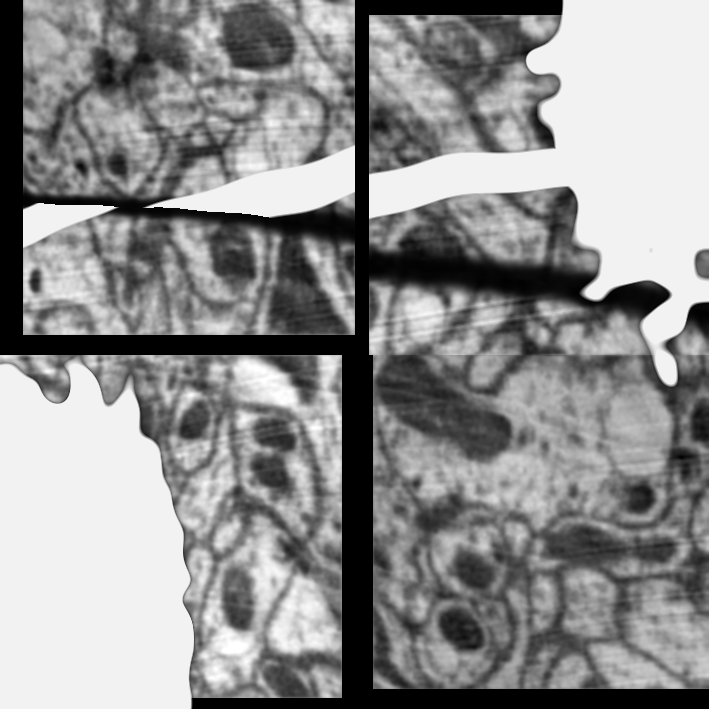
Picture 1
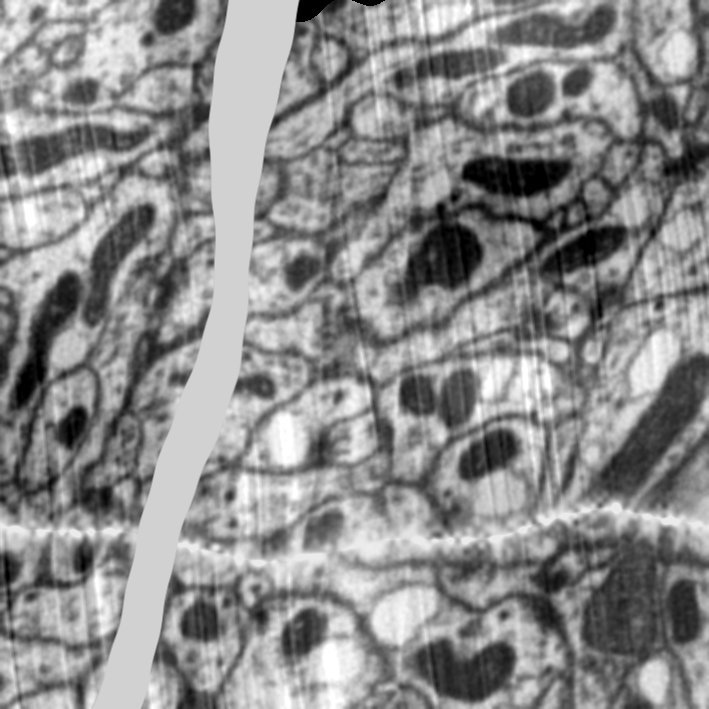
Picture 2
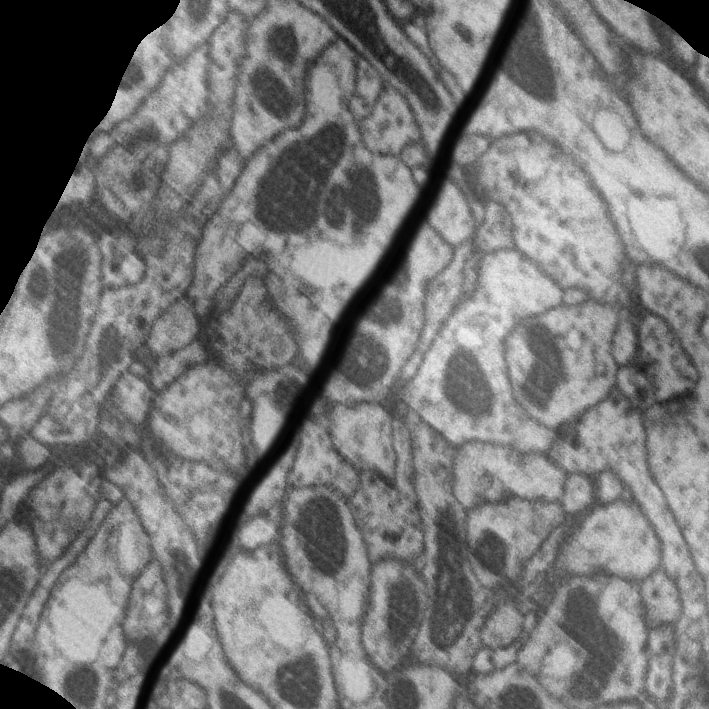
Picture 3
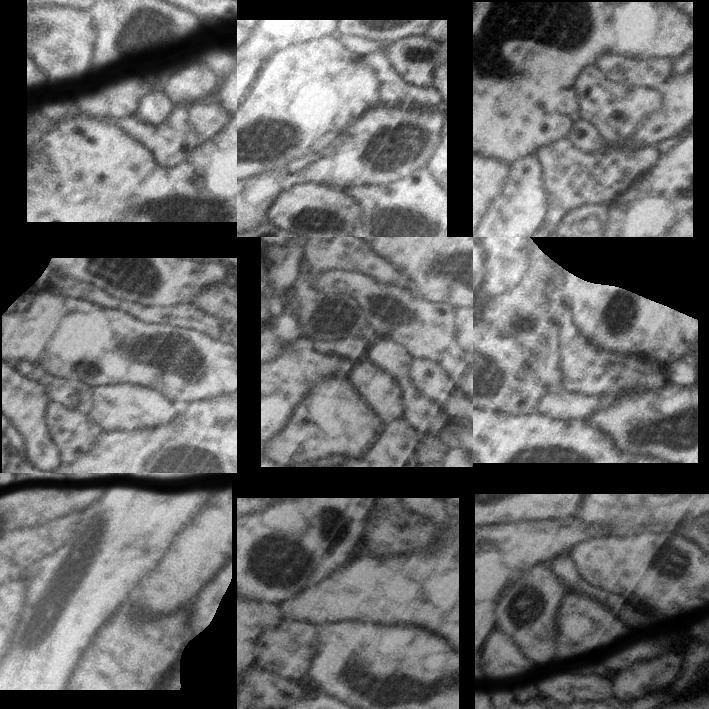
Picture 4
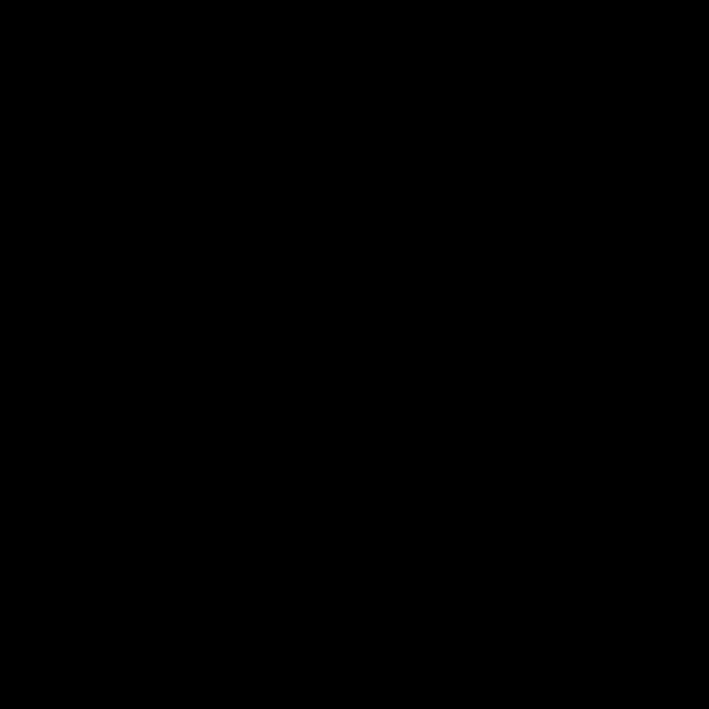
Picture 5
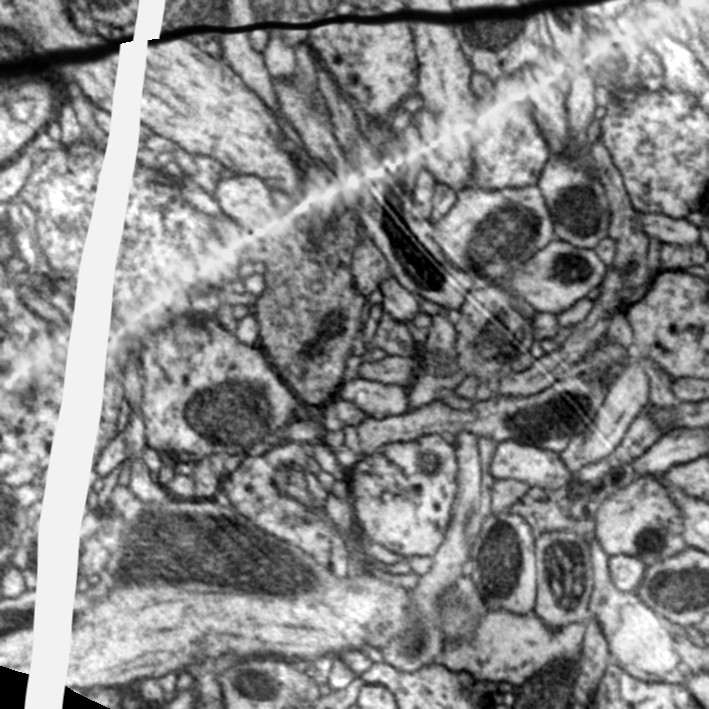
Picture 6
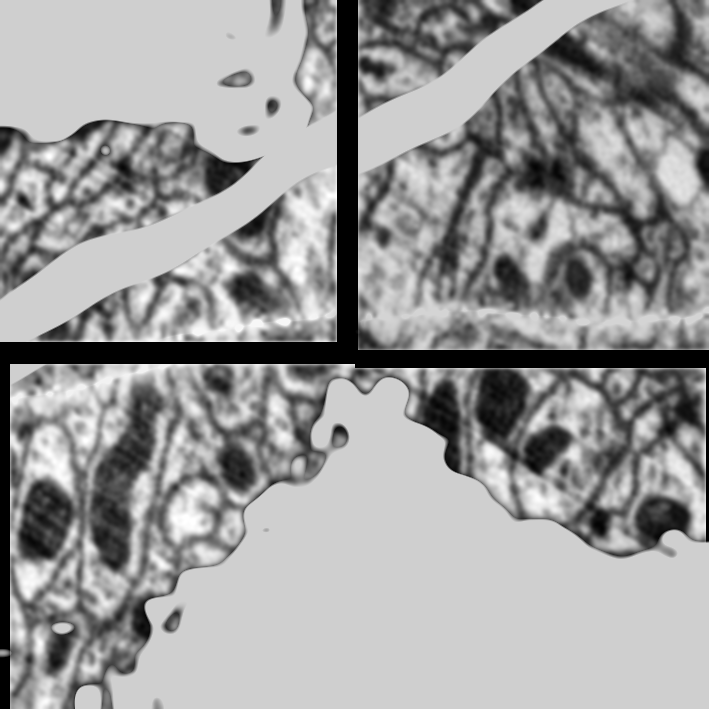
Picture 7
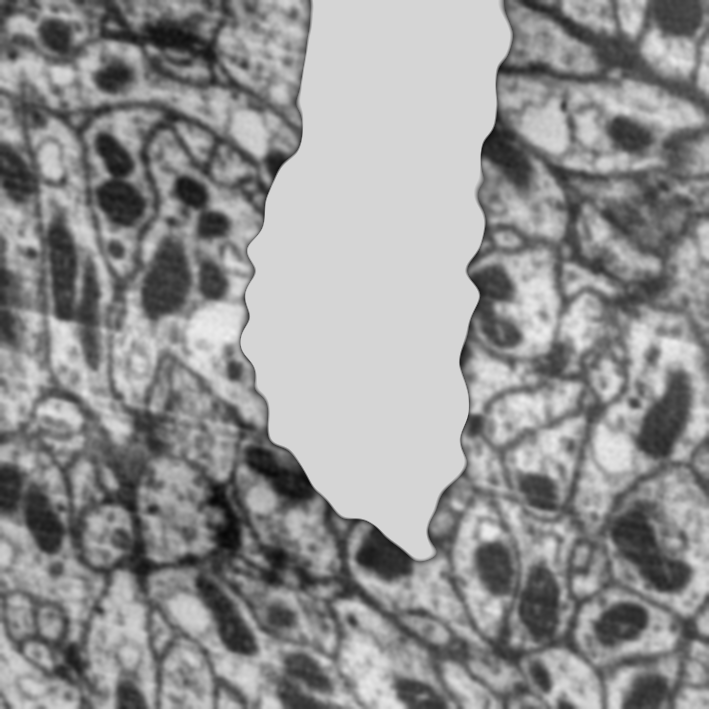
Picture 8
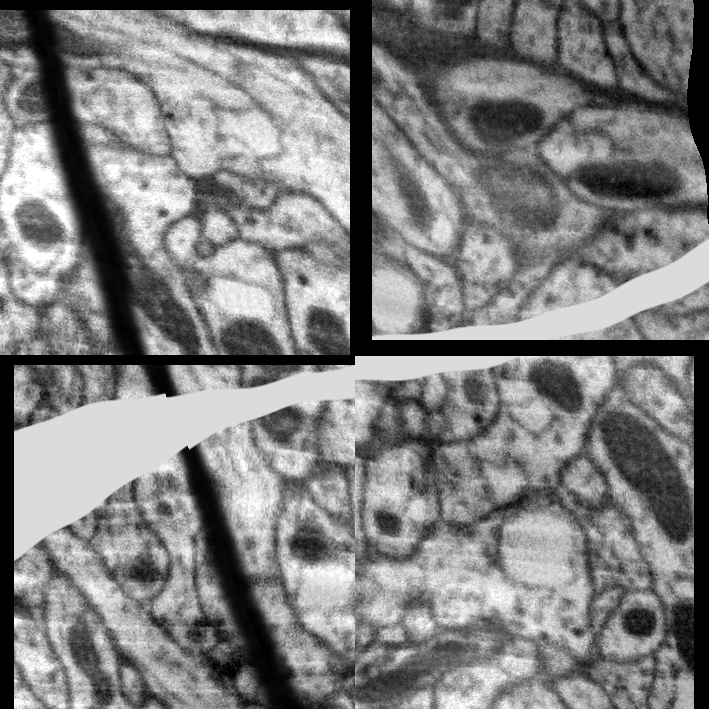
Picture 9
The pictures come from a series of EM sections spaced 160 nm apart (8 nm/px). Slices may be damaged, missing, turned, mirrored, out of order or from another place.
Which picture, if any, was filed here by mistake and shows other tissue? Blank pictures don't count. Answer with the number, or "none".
6

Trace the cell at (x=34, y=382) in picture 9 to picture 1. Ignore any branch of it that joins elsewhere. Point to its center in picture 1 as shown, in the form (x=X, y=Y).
(x=71, y=328)

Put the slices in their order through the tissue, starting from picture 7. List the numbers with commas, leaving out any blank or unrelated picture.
7, 4, 3, 8, 2, 9, 1

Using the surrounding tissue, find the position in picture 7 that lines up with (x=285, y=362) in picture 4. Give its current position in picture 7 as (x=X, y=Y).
(x=145, y=388)

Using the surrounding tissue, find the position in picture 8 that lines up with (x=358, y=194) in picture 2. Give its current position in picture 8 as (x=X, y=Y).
(x=199, y=403)

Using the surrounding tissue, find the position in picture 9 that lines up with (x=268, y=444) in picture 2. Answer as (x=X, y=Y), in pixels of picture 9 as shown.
(x=330, y=609)

